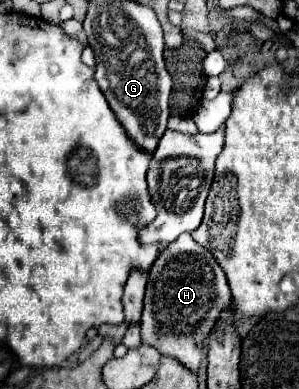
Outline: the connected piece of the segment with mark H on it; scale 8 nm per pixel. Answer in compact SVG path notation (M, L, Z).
M181 234L175 242L171 242L171 246L161 250L155 266L149 270L141 316L141 340L197 372L205 338L229 304L231 290L217 260L209 250L197 244L191 234Z

